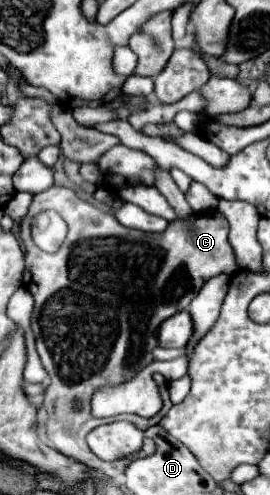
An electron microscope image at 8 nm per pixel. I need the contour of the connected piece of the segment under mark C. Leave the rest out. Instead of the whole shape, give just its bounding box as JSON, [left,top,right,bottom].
[21,187,239,479]

